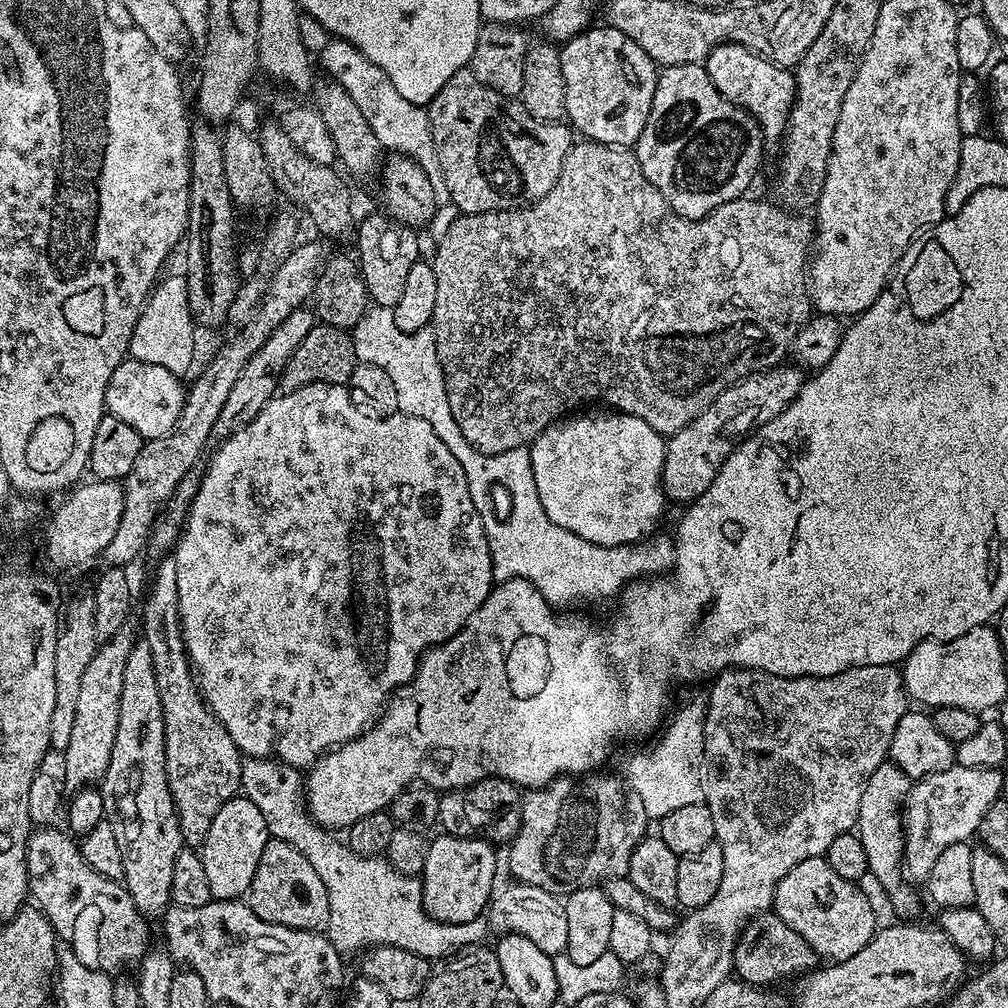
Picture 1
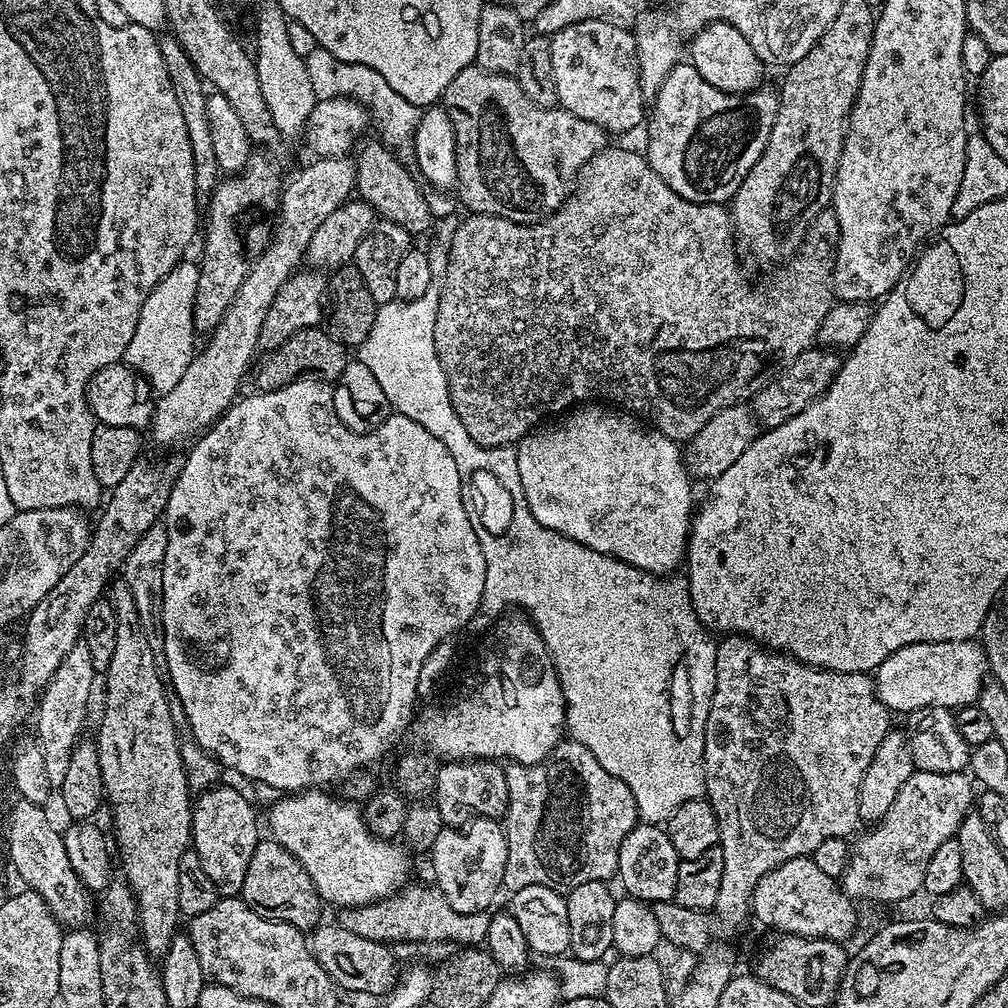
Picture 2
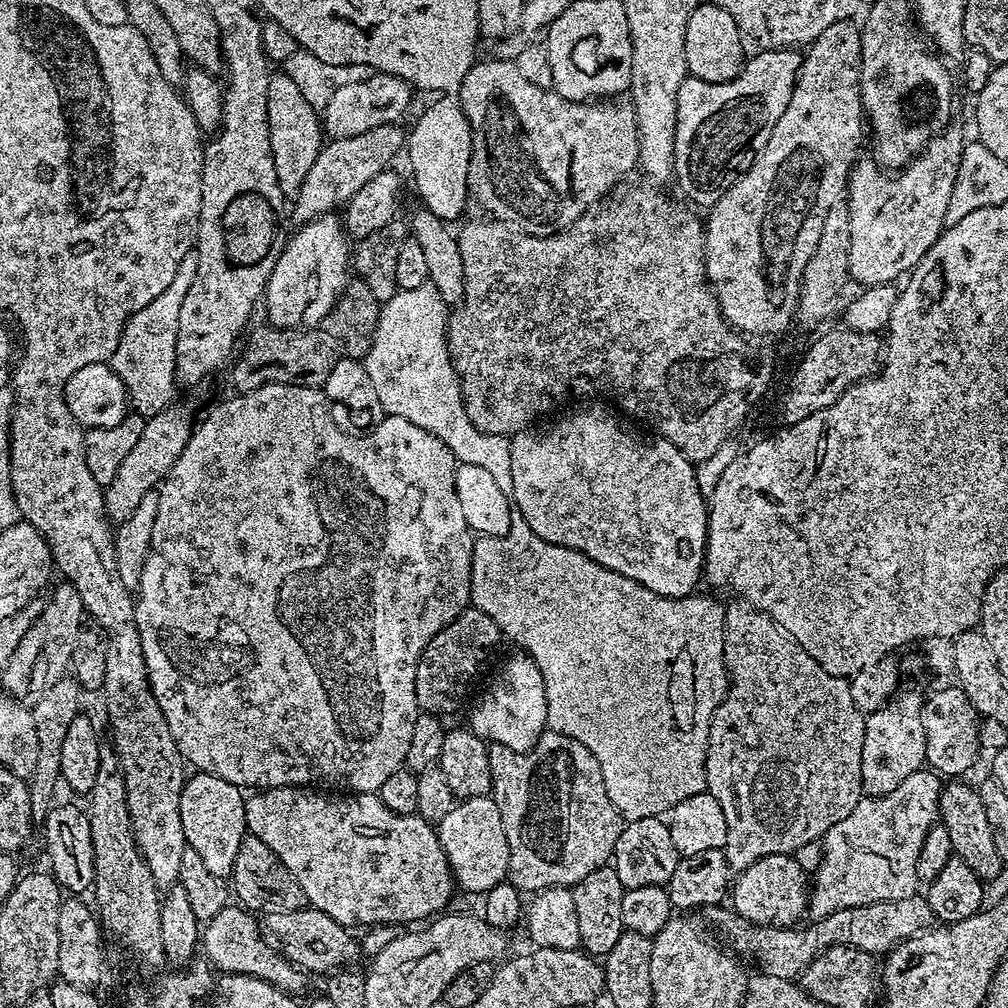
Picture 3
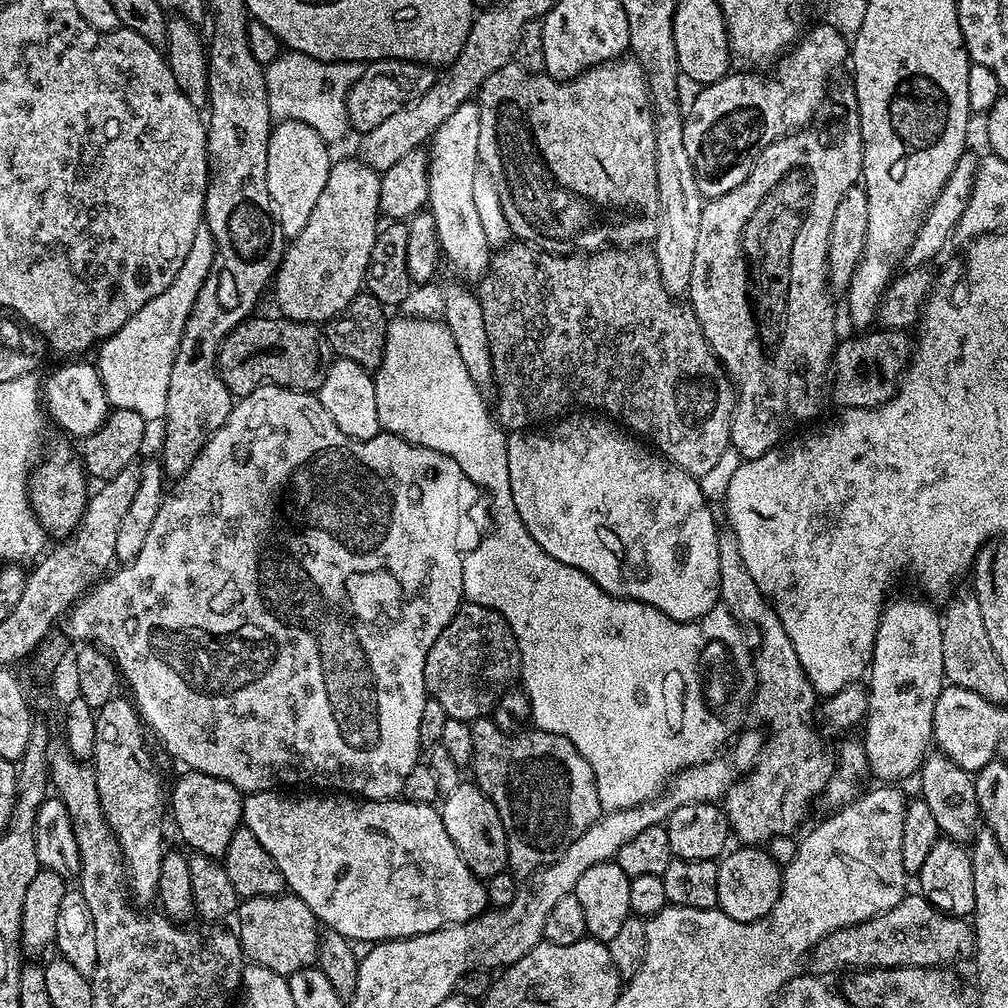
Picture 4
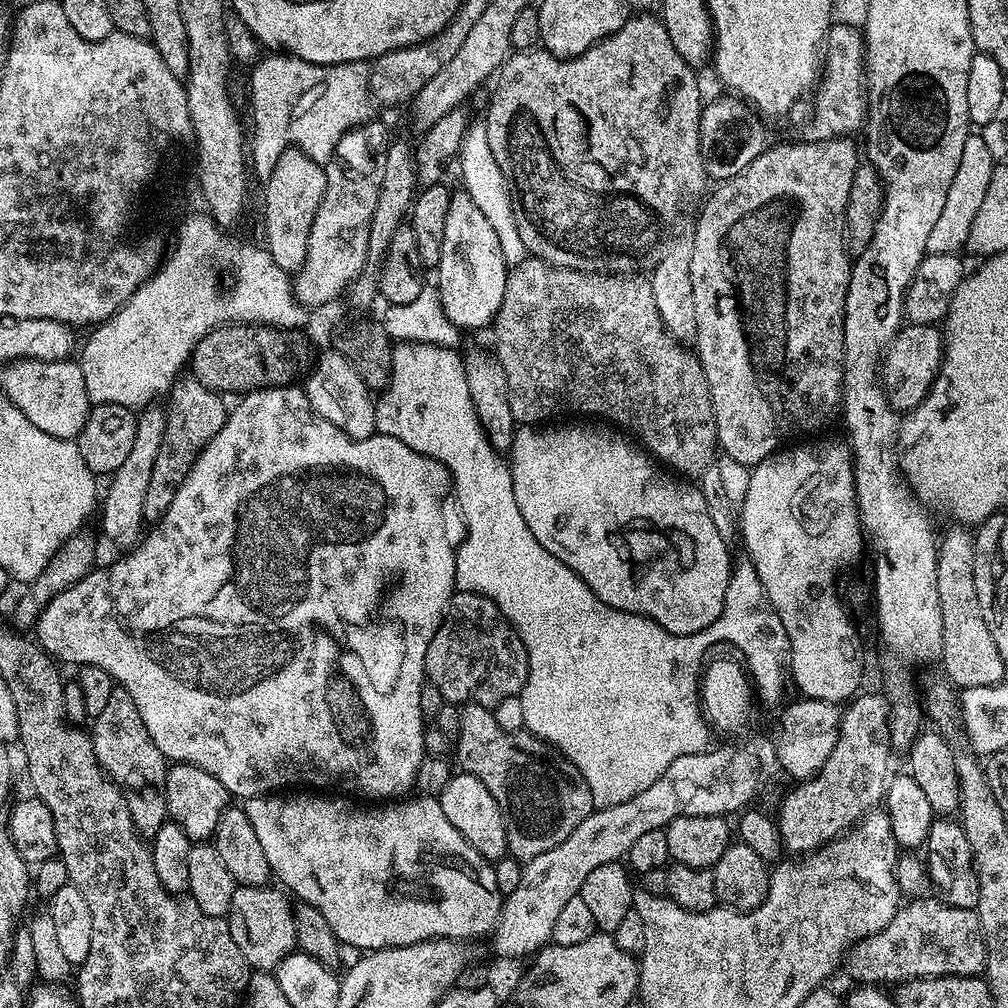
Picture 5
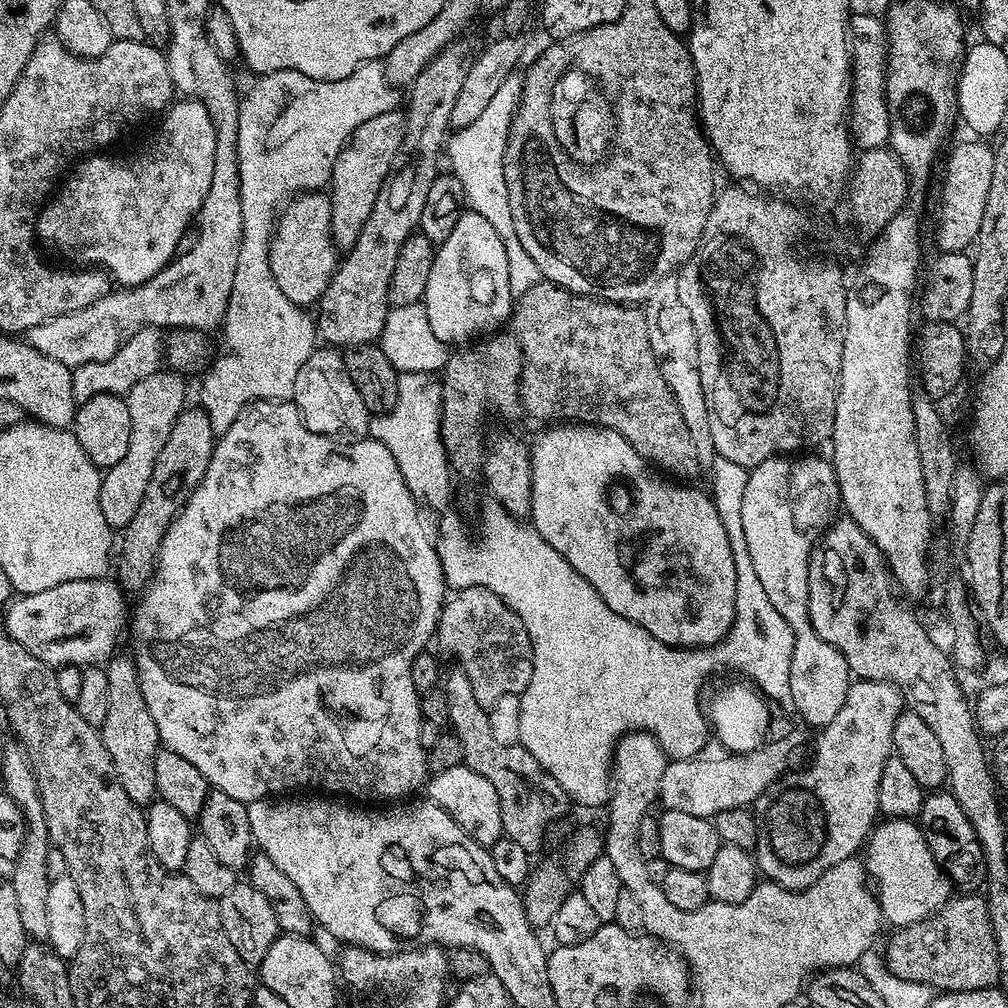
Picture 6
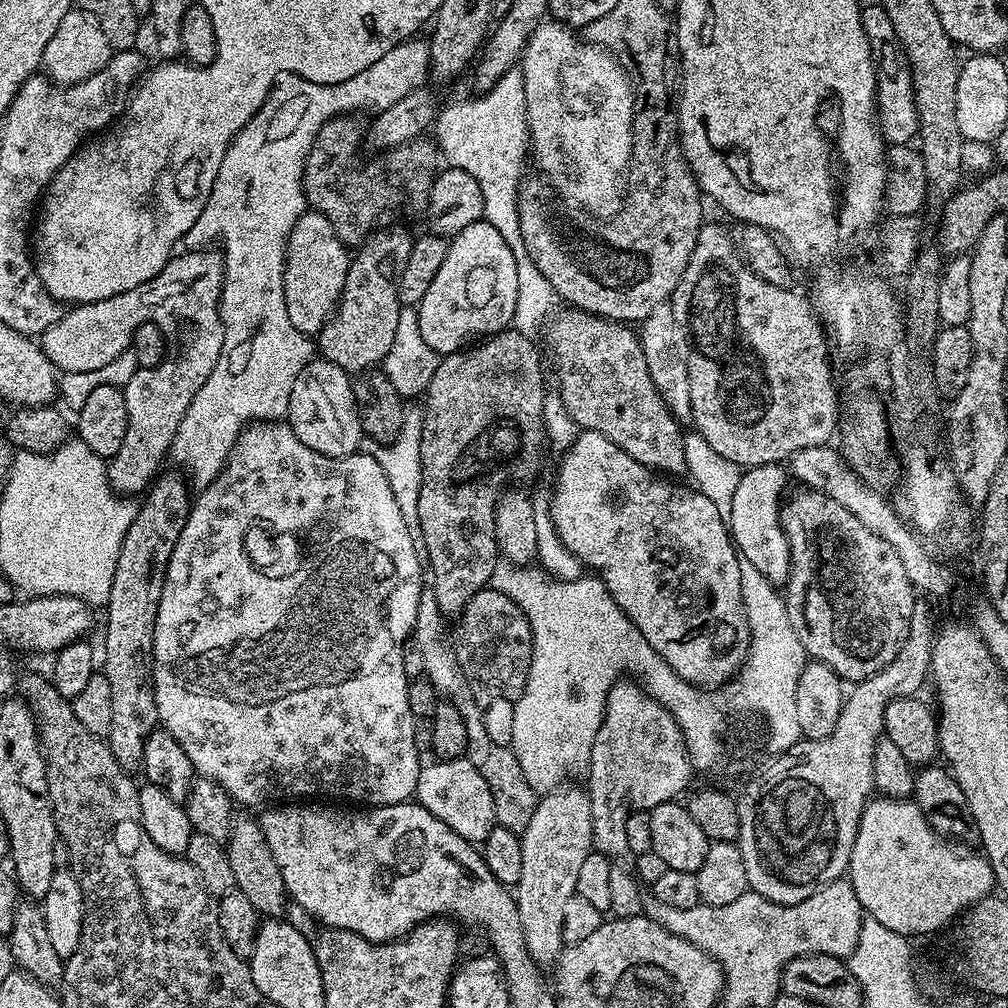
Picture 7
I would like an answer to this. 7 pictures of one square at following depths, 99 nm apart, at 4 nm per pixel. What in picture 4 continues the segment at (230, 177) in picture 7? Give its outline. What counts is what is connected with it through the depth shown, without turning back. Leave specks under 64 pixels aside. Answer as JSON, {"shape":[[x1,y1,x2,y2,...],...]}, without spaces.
{"shape":[[284,50,266,65,266,94,270,114,277,121,306,122,325,142,340,140,350,132,348,123,348,91,358,82,365,65,354,60,319,60,301,52]]}

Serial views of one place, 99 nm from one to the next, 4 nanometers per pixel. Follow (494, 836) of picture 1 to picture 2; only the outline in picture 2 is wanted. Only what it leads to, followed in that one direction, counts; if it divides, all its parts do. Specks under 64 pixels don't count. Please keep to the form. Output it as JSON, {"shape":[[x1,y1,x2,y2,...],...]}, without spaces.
{"shape":[[450,760,441,763,436,772,434,803,442,822,449,828,459,828,469,820,486,818,500,820,508,811,505,765,494,760]]}

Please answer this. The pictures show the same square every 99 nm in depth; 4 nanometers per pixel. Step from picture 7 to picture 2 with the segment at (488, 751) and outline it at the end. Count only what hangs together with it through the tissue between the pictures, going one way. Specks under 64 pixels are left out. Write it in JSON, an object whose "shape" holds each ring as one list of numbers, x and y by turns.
{"shape":[[571,738,561,739,560,743,554,746,554,750,547,760,540,760,536,764,509,763,505,767,504,773,506,774,506,790,508,791,508,811,503,817,502,827,506,834,508,853,506,854,503,887,509,893,522,890,522,886,546,886,557,890,571,890,582,886,582,882,598,882,599,880,608,882,611,881,611,876,613,879,617,875,618,850,622,846,626,834,630,834,630,830,638,823,634,794,630,794,630,788,626,786,626,782,622,782,622,778,614,778,614,774,606,771,602,762,598,762,598,758,594,758,594,754,590,754,590,750,586,750,586,746,582,746]]}

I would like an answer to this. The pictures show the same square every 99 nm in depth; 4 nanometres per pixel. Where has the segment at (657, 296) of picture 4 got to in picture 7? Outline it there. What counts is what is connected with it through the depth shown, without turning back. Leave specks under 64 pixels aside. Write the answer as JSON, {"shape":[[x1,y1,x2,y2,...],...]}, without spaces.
{"shape":[[564,310,547,325,548,348,552,351,552,364,556,367,556,380,560,383,558,399,576,423,577,429,597,432,610,438,630,458,660,474,683,473,687,466,684,449,685,433,682,424,672,416,670,409,659,396,647,369,646,357,640,337,627,323,591,316,579,310]]}

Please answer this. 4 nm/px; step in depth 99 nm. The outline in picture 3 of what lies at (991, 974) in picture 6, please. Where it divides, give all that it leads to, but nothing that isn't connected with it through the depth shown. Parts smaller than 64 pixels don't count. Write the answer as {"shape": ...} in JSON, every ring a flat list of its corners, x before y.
{"shape":[[920,894,907,896,906,898,898,898,897,900,876,900,873,904,863,904,862,906,854,906,853,908,834,910,834,914,830,914,824,920,812,920,811,923,809,923,809,928,804,928,805,926,793,926,790,928,764,928,760,924,752,924,746,918,736,915,736,913,732,911,731,907,728,906,713,906,707,909,706,916,708,916,709,922,712,923,713,926,716,927,717,930,720,931,730,943,732,943,733,949,731,948,731,951,735,953,741,961,749,962,748,960,753,960,754,963,760,964,759,971,763,973,763,975,791,981,795,981,799,976,801,976,806,970,806,966,810,966,810,962,814,962,814,958,821,956,830,946,838,946,841,944,842,946,850,946,851,948,857,948,858,950,866,950,867,952,871,952,873,954,887,954,891,952,897,944,903,943,904,940,911,939,912,936,919,935,920,932,933,927,934,924,934,917,932,915,932,911,930,910,930,906,928,905,927,899]]}

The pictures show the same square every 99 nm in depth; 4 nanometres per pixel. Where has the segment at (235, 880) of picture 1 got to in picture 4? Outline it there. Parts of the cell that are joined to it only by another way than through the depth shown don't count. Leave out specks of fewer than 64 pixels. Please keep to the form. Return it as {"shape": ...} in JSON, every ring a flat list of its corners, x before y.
{"shape":[[191,770,183,773,170,790,170,816,176,819,176,828,180,836,189,844,192,852,201,852,203,856,223,857,228,849,230,838,241,827,244,815,244,802,239,788,222,778,202,774]]}

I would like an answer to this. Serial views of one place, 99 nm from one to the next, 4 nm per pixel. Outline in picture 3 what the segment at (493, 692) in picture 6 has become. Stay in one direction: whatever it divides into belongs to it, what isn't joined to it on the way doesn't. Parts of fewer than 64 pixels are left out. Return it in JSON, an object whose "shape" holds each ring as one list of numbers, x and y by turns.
{"shape":[[469,606,454,618,422,650,418,670,414,674,414,690,421,713,439,718,447,718,464,704,468,691,472,688,472,679,480,672,480,667,488,660,488,655,502,640,499,626,482,610]]}

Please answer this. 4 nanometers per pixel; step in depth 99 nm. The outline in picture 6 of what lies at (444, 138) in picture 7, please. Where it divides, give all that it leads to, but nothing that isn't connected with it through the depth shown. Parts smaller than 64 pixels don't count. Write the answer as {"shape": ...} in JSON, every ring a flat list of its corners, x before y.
{"shape":[[512,71,499,87,498,94,487,103,486,110,470,126,455,129,446,140,446,160,448,156,452,163,451,175,462,182,467,207,482,214,482,218,486,218,486,222,490,222,490,226,498,230,498,238,502,238,502,246,506,246,506,266,510,266,510,294,513,298,526,294,526,290,542,280,534,258,530,258,522,242,518,242,518,230,514,230,514,214,510,214,510,194,506,190,504,173,506,138,510,134,510,122,520,105,523,89,523,75,519,71]]}

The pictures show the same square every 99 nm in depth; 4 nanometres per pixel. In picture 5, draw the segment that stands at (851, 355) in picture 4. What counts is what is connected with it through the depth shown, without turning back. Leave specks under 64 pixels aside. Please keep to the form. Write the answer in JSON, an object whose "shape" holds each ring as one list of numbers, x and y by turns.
{"shape":[[905,323,882,357,882,387,897,413,907,414,926,398,944,361,944,338,935,324]]}

